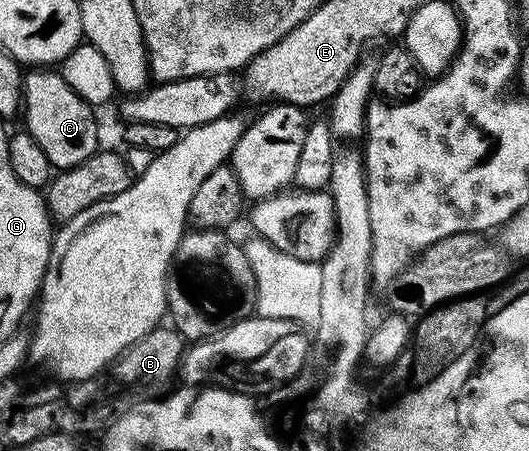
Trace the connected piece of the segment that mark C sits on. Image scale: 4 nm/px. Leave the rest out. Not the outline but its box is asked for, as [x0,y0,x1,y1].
[22,67,100,169]

